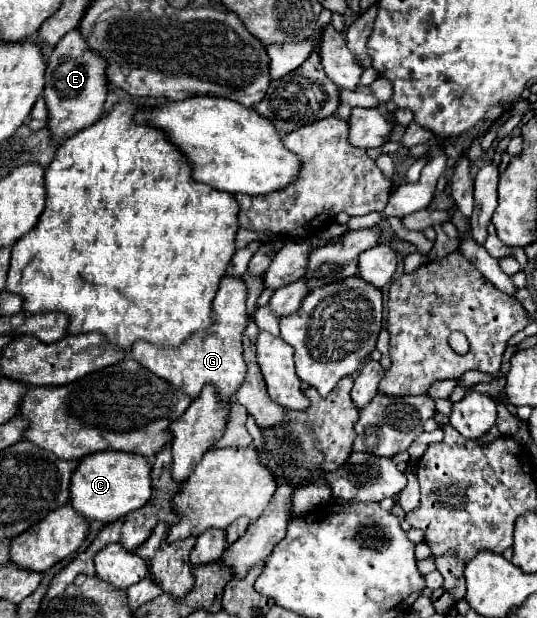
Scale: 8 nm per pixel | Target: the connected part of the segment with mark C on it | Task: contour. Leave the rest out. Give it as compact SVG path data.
M96 452L78 462L70 480L70 506L86 520L112 522L142 508L150 498L152 464L144 456L126 452Z

